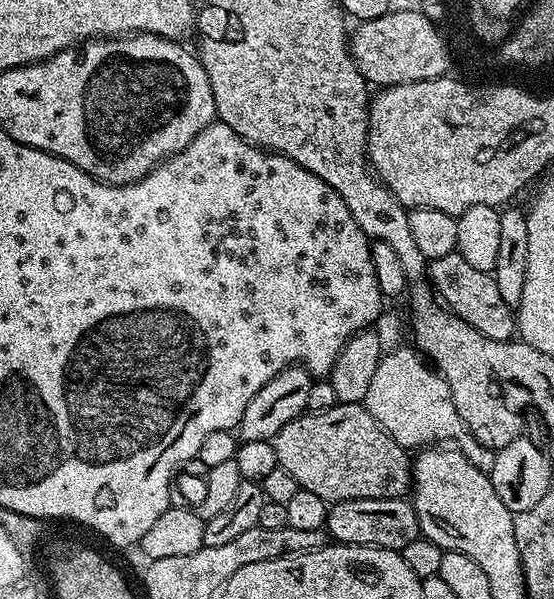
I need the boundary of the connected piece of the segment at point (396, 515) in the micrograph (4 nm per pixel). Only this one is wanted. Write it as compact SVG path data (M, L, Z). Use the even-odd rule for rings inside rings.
M362 498L361 500L338 501L328 510L326 531L335 543L357 544L371 548L399 550L420 536L416 511L407 499L383 500Z

